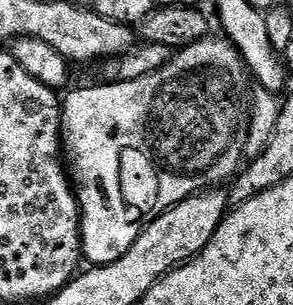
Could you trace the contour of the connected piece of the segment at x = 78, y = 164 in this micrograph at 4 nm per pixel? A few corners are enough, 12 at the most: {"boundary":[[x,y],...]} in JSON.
{"boundary":[[207,35],[65,94],[82,255],[239,172],[252,81]]}

